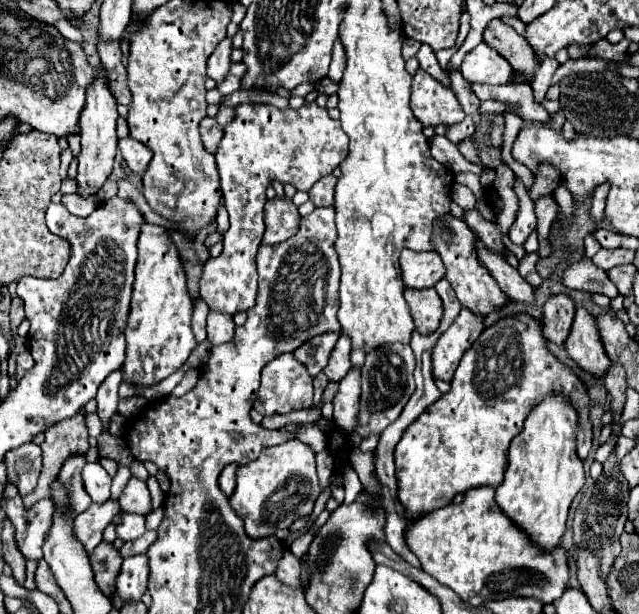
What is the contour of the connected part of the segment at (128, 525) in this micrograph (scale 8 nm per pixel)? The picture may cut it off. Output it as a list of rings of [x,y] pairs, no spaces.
[[[122,515],[122,521],[116,527],[116,533],[124,541],[134,541],[134,539],[142,537],[142,533],[146,531],[144,523],[146,523],[144,515]]]

